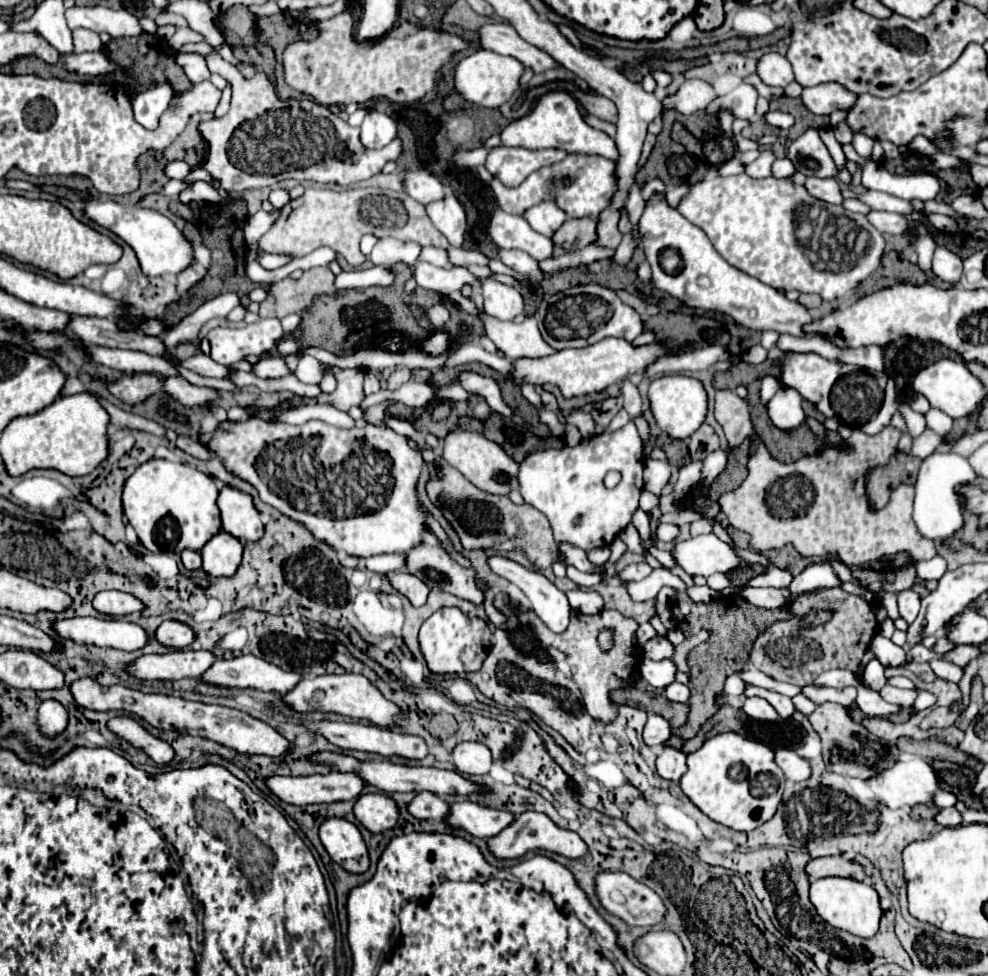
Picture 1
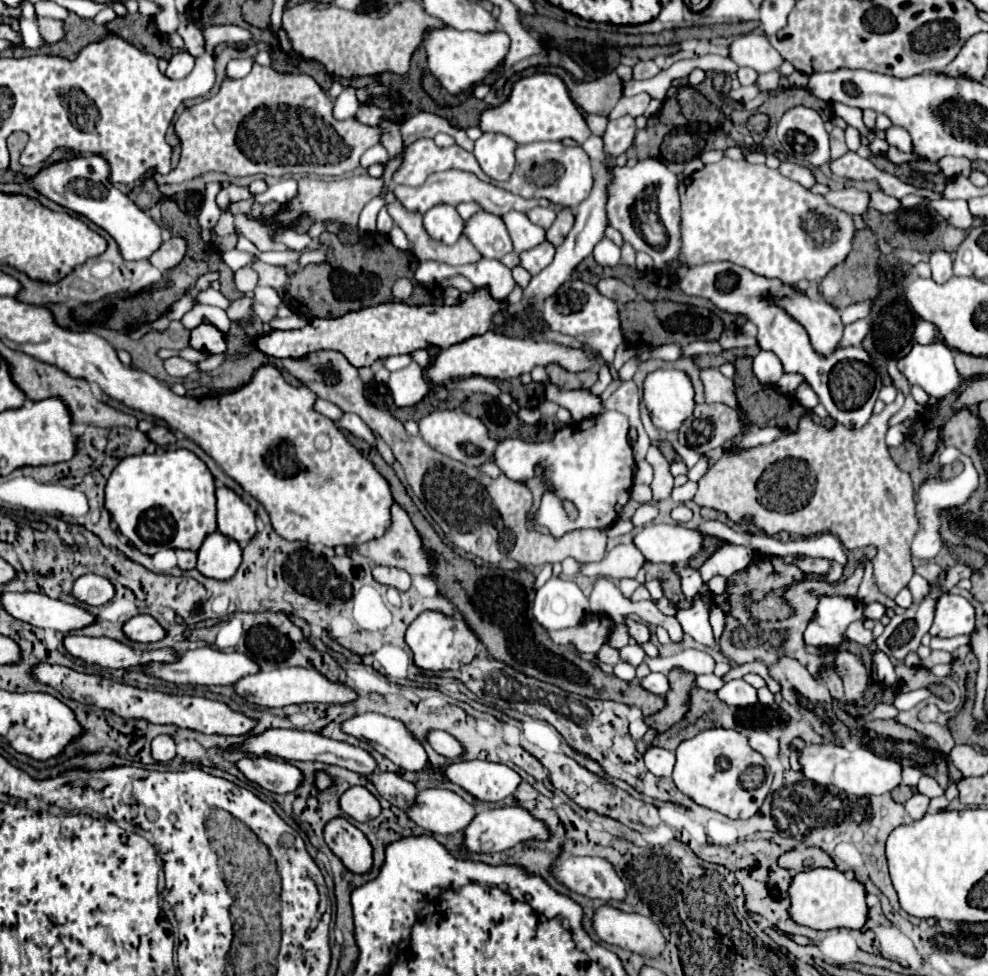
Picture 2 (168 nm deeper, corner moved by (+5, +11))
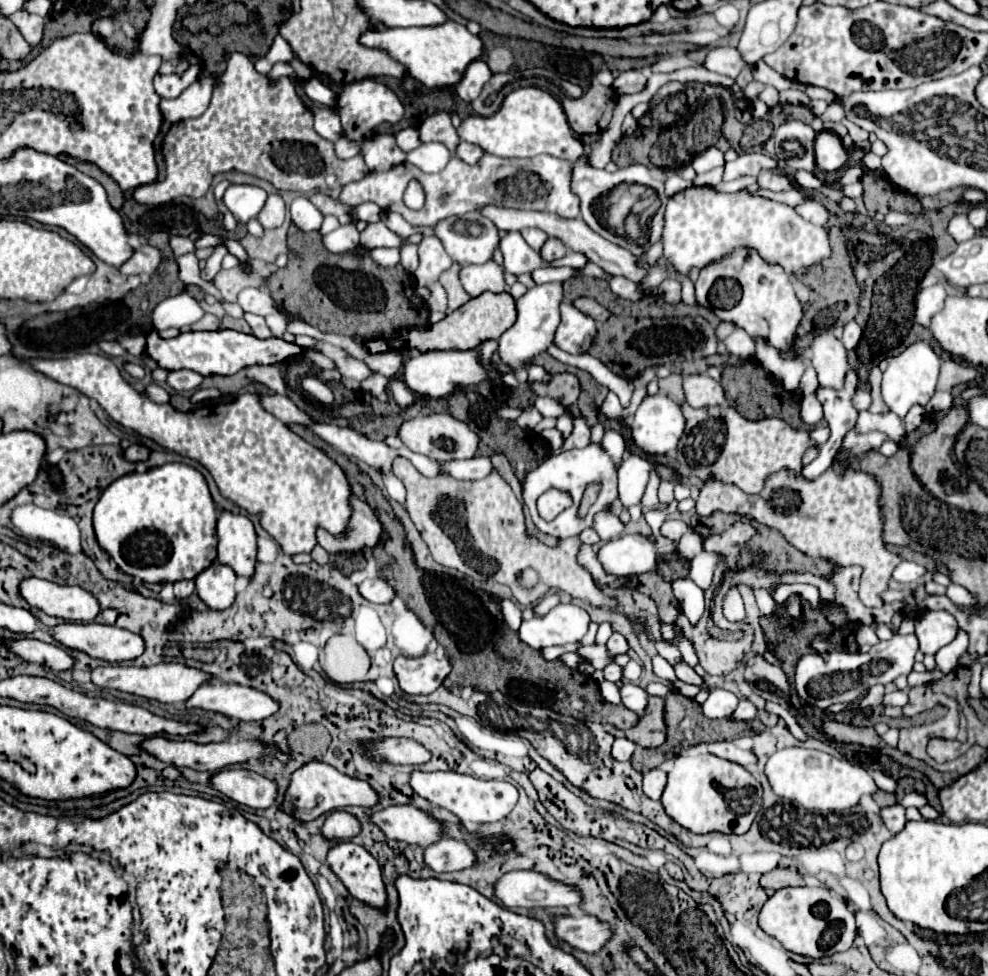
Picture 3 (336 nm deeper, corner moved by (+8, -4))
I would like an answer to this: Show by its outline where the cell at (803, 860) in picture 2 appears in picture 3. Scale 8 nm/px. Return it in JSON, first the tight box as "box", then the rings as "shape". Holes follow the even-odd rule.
{"box":[761,868,803,890],"shape":[[[775,868],[761,878],[765,890],[781,890],[787,886],[803,886],[803,876],[795,868]]]}

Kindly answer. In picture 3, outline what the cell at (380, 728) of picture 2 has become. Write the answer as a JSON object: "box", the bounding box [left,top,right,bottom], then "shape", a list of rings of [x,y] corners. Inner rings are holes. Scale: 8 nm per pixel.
{"box":[409,770,519,824],"shape":[[[413,770],[409,774],[409,786],[431,804],[451,810],[461,818],[463,824],[481,824],[481,822],[497,822],[503,820],[513,806],[517,804],[519,792],[513,784],[503,780],[481,780],[459,772],[421,772]]]}

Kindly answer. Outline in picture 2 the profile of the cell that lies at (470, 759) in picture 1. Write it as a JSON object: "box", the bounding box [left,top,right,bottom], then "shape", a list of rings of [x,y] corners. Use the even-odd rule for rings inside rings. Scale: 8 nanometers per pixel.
{"box":[426,731,464,759],"shape":[[[428,731],[428,733],[426,733],[426,739],[428,739],[430,747],[432,747],[436,753],[444,755],[446,759],[456,759],[456,757],[460,757],[460,753],[464,751],[462,745],[460,745],[450,733],[446,733],[446,731]]]}

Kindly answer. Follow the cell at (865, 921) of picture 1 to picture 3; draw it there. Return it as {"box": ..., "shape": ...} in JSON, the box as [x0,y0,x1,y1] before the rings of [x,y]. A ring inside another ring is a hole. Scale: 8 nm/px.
{"box":[759,886,857,958],"shape":[[[823,886],[777,890],[761,908],[759,922],[761,928],[777,938],[787,950],[811,958],[823,958],[837,950],[849,950],[857,936],[855,914],[847,908],[847,902]]]}

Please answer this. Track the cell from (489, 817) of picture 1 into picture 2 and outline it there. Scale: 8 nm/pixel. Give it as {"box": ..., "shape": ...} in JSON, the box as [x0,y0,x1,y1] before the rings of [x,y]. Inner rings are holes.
{"box":[404,789,474,835],"shape":[[[424,789],[418,791],[416,801],[404,813],[430,833],[452,835],[472,821],[474,807],[448,789]]]}

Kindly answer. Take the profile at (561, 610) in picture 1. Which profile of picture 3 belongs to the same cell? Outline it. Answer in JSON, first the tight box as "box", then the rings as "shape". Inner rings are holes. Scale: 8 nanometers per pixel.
{"box":[519,602,589,648],"shape":[[[567,602],[557,604],[545,616],[535,616],[525,620],[519,628],[519,638],[531,648],[563,646],[569,642],[579,642],[589,626],[589,614],[585,608]]]}

